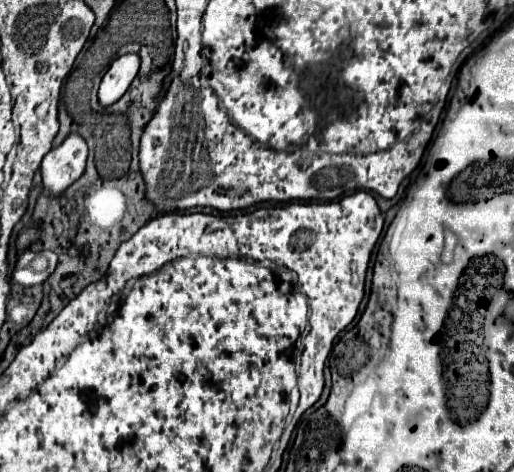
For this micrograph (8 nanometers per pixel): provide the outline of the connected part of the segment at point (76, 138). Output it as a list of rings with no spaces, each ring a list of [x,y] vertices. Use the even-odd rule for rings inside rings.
[[[70,133],[66,141],[52,149],[42,161],[42,189],[50,195],[50,199],[58,199],[70,183],[80,179],[86,167],[88,147],[84,139],[76,133]]]

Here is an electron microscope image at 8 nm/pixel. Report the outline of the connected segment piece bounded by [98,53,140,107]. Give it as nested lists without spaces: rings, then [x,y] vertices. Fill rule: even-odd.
[[[128,53],[116,59],[106,71],[106,75],[102,77],[102,83],[98,89],[98,103],[104,107],[110,107],[112,103],[116,103],[124,95],[124,91],[130,87],[132,79],[138,73],[138,67],[140,67],[138,55]]]

